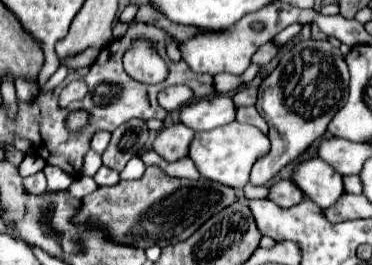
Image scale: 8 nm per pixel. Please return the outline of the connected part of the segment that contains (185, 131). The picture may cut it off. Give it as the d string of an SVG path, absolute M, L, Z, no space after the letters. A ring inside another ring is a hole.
M176 123L176 125L160 131L160 135L152 143L152 149L156 153L160 153L166 161L176 161L176 159L182 159L188 155L192 137L194 137L192 129L184 127L182 123Z

